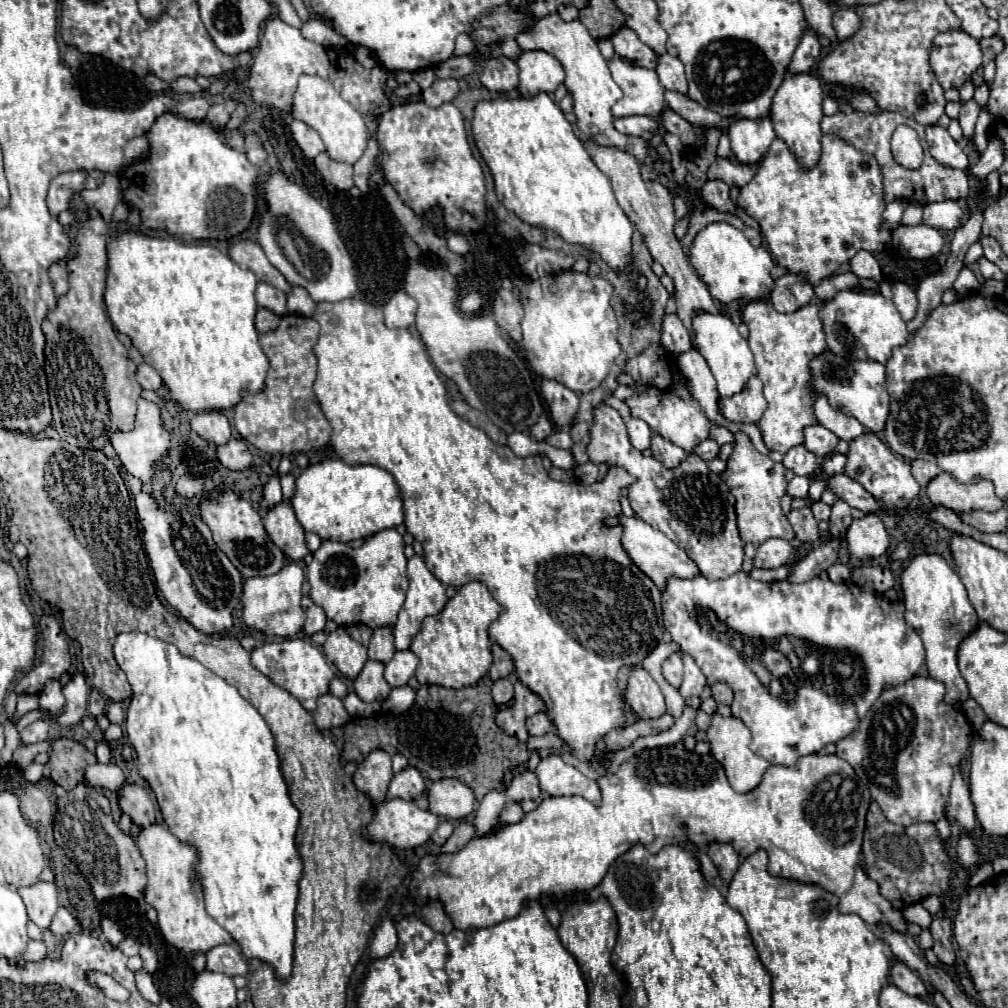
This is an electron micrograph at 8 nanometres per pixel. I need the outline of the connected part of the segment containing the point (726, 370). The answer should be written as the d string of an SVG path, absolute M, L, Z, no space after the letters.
M696 313L694 315L694 333L696 333L696 349L706 359L716 383L718 393L722 397L730 397L740 393L746 385L750 375L756 375L756 365L748 341L738 333L736 325L726 315L712 315L712 313Z

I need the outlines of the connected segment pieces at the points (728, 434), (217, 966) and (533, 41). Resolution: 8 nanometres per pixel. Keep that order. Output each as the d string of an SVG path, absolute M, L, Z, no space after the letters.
M712 423L710 437L712 437L712 439L718 443L718 445L724 445L724 443L730 443L730 441L734 441L734 435L732 435L732 431L728 431L728 429L724 429L724 427L716 425L716 423Z
M236 943L232 945L218 945L206 953L206 969L214 973L224 973L230 977L242 975L246 977L248 967L244 955Z
M558 13L546 15L542 19L536 21L532 33L524 33L518 35L518 45L526 51L526 49L540 49L546 51L550 55L554 55L564 71L566 71L566 89L574 99L574 115L576 115L576 129L578 133L588 139L594 141L596 145L604 145L604 147L620 147L622 151L628 151L632 157L636 157L636 161L640 165L644 165L648 159L652 161L652 169L656 173L672 173L672 163L670 161L662 161L656 155L652 155L650 149L650 141L642 139L642 137L632 137L632 135L622 135L620 131L614 129L614 117L612 117L612 105L622 97L622 89L614 83L610 71L608 71L608 61L600 55L598 43L596 39L592 39L592 35L588 33L588 29L578 21L570 21L564 23L560 19Z

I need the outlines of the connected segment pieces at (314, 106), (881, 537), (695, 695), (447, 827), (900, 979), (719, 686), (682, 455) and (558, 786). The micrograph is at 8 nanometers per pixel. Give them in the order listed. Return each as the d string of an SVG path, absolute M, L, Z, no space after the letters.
M318 75L300 77L298 89L294 95L292 117L308 123L312 129L318 131L318 135L322 137L326 145L326 153L330 155L330 159L354 165L362 157L366 149L366 141L368 141L368 129L366 129L362 115L350 103L340 99L338 91L328 81L320 79Z
M874 513L864 515L862 519L854 519L846 533L848 549L858 559L876 559L888 549L888 531L882 519Z
M682 653L682 661L684 661L684 681L680 685L680 695L684 697L686 705L698 709L700 707L700 693L706 685L706 679L690 655Z
M444 819L444 821L440 823L440 827L434 831L432 841L434 841L436 845L444 845L444 843L446 843L446 839L452 835L452 831L454 831L454 823L452 823L452 821L448 821L448 819Z
M896 961L890 967L890 975L892 975L892 983L896 987L900 987L904 993L914 995L914 997L922 997L922 999L928 997L928 987L924 985L924 981L912 969L908 969L904 963Z
M716 683L710 689L712 689L712 697L716 703L722 703L722 705L732 703L732 689L726 683Z
M658 433L652 435L652 447L650 447L650 451L652 451L652 457L656 457L666 467L676 467L676 465L680 465L680 461L684 461L690 455L684 449L680 449L676 445L672 445L670 441L666 441Z
M546 755L536 767L540 789L554 797L580 795L592 803L600 803L600 789L594 779L582 775L576 767L562 761L560 755Z

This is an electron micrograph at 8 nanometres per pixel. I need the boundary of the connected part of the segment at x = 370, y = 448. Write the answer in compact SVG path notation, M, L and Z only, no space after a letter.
M344 299L338 303L318 303L312 317L322 325L318 343L314 347L314 351L318 355L318 377L314 383L314 393L322 405L326 419L332 425L330 445L334 447L336 455L340 455L340 459L348 465L376 465L380 469L386 469L394 477L394 481L402 493L404 525L406 525L408 533L412 533L414 539L422 543L426 567L434 573L434 577L442 585L452 585L452 587L460 589L468 581L480 581L488 587L494 601L502 607L498 619L488 629L490 639L496 641L504 651L510 653L516 677L544 701L546 715L552 719L552 723L556 727L556 735L562 741L566 741L568 747L572 749L570 753L576 759L588 763L590 767L602 767L610 753L600 753L596 749L596 743L600 739L604 739L610 731L626 727L624 693L618 689L618 681L616 681L618 669L648 657L648 653L658 645L658 641L662 639L662 633L664 633L660 589L652 583L652 579L648 575L644 575L634 565L634 561L624 551L622 541L620 541L622 533L624 533L622 525L620 523L606 525L608 517L622 515L622 507L620 507L622 489L628 489L636 479L632 475L628 475L628 471L622 467L610 467L608 473L604 475L604 479L594 481L592 485L582 485L578 481L574 481L574 483L554 481L544 471L540 455L516 457L508 445L496 445L494 441L490 441L482 429L472 427L468 421L458 417L448 407L446 387L444 387L442 379L438 377L436 367L432 365L422 341L418 341L411 333L408 333L408 329L388 329L382 321L380 307L374 307L360 299Z

